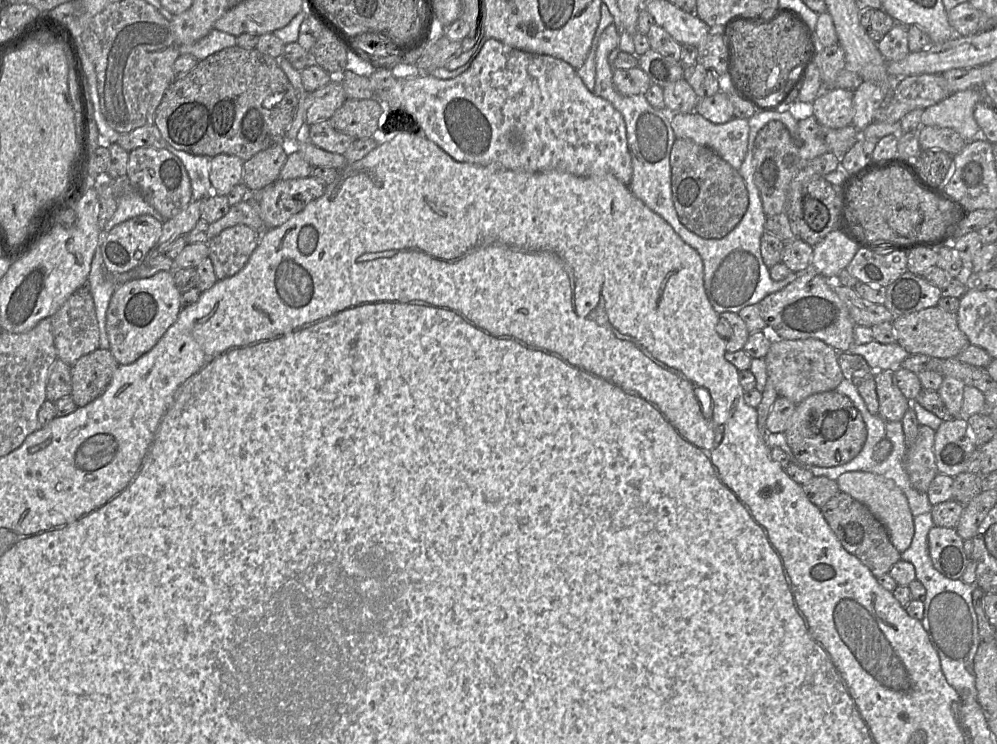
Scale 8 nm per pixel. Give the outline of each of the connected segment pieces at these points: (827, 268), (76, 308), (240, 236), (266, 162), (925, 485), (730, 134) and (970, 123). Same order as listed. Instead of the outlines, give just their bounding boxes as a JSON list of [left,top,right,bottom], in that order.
[[811,231,859,279],[52,291,99,367],[209,224,259,280],[242,140,288,191],[904,425,939,493],[670,113,748,170],[921,89,981,143]]

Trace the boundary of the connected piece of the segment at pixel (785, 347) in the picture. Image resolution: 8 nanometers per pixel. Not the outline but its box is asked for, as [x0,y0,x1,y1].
[764,338,844,404]

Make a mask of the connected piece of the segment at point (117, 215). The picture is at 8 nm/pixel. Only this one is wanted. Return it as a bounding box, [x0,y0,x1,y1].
[104,189,162,233]

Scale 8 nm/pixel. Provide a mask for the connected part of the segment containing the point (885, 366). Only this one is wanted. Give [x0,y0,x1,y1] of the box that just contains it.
[845,340,910,372]

